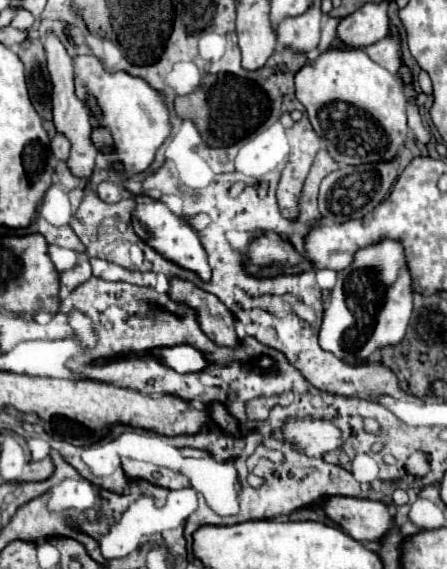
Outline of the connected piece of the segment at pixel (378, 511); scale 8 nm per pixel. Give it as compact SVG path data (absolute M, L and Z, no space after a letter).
M331 496L331 500L323 500L321 508L335 524L339 524L351 538L359 542L379 542L391 526L391 514L387 506L377 500L351 500L349 496Z

